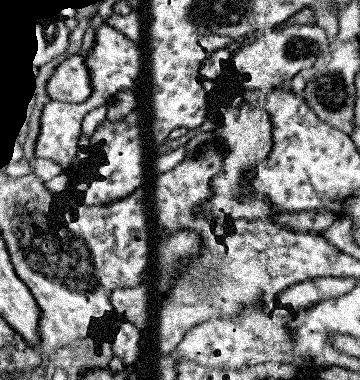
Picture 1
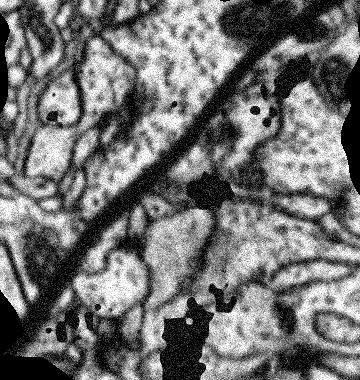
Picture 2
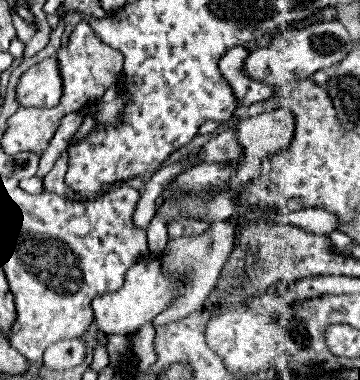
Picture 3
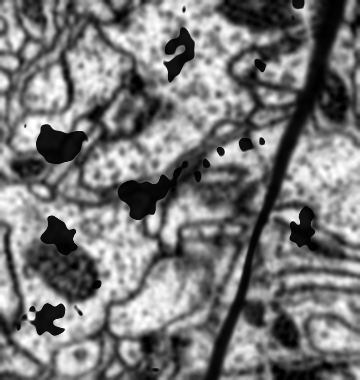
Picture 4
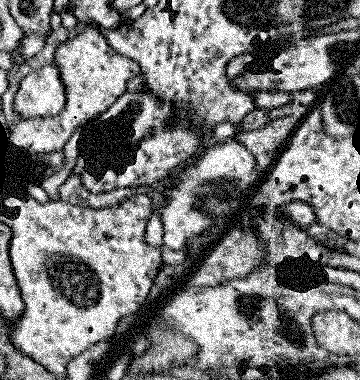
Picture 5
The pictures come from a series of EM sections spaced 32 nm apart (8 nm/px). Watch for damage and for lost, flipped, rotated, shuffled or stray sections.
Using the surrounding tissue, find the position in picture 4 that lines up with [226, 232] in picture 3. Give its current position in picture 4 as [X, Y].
[233, 234]

